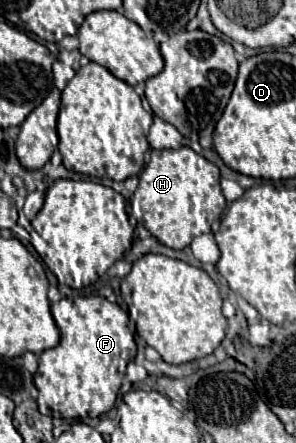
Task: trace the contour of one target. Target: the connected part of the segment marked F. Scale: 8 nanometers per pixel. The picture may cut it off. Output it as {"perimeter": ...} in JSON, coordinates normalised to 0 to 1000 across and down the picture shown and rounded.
{"perimeter":[[[267,666],[176,684],[176,711],[209,761],[189,783],[149,792],[135,806],[115,847],[128,923],[149,932],[155,914],[176,937],[216,946],[331,946],[385,919],[426,824],[459,801],[432,707],[351,670]]]}

